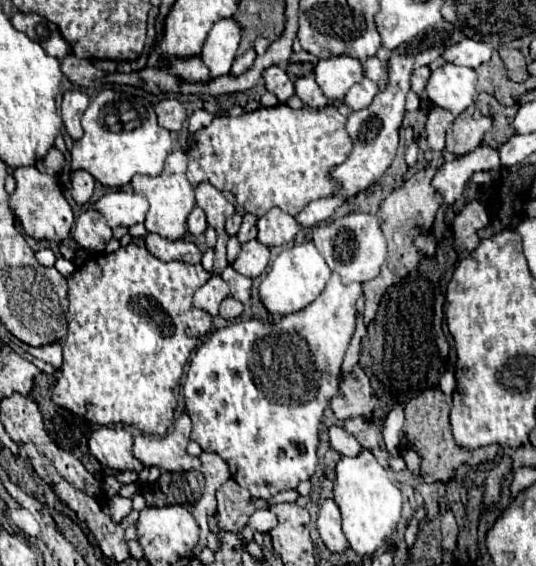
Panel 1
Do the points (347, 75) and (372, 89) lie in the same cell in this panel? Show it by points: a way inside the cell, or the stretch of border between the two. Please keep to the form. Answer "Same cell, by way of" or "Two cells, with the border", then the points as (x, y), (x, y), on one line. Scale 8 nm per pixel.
Two cells, with the border (343, 100), (346, 97), (348, 90), (350, 90), (350, 88), (352, 88), (354, 84), (361, 82), (365, 77)

